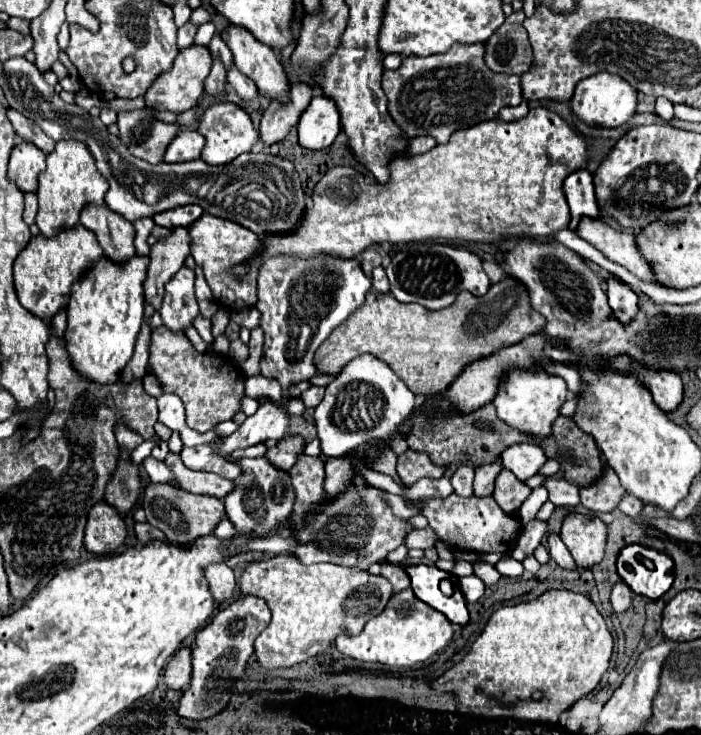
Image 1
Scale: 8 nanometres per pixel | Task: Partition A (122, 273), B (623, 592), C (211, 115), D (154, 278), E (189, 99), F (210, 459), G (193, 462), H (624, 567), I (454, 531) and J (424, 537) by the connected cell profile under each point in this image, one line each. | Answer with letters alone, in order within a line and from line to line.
A
B
C
D
E
F G
H
I
J

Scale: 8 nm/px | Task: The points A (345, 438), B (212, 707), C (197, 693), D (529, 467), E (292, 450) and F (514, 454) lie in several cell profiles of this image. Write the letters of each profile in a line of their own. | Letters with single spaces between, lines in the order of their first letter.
A
B C
D F
E

